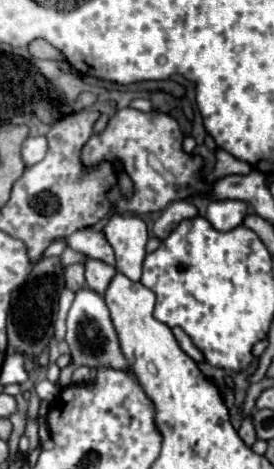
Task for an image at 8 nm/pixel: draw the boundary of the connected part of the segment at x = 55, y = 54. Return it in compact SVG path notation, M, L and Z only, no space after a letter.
M35 39L29 43L29 53L37 59L53 59L53 61L63 61L63 53L59 49L55 49L53 45L49 45L43 39Z

